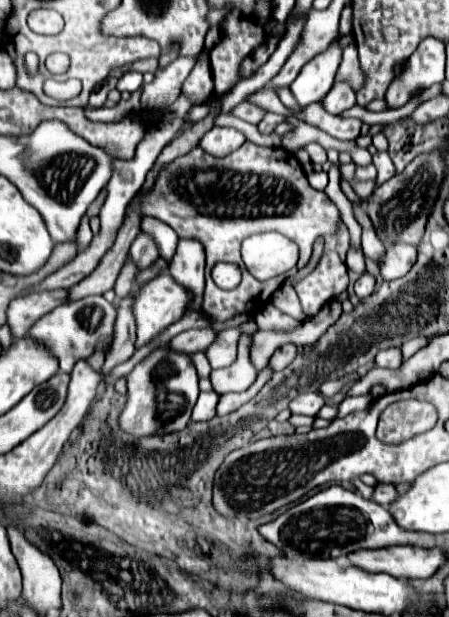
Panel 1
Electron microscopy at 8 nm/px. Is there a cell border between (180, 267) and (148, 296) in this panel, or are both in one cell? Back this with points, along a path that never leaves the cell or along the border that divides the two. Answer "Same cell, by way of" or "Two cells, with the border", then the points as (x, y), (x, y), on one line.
Two cells, with the border (168, 270), (175, 278), (175, 283), (180, 283), (191, 293), (192, 301), (188, 304), (188, 309)

